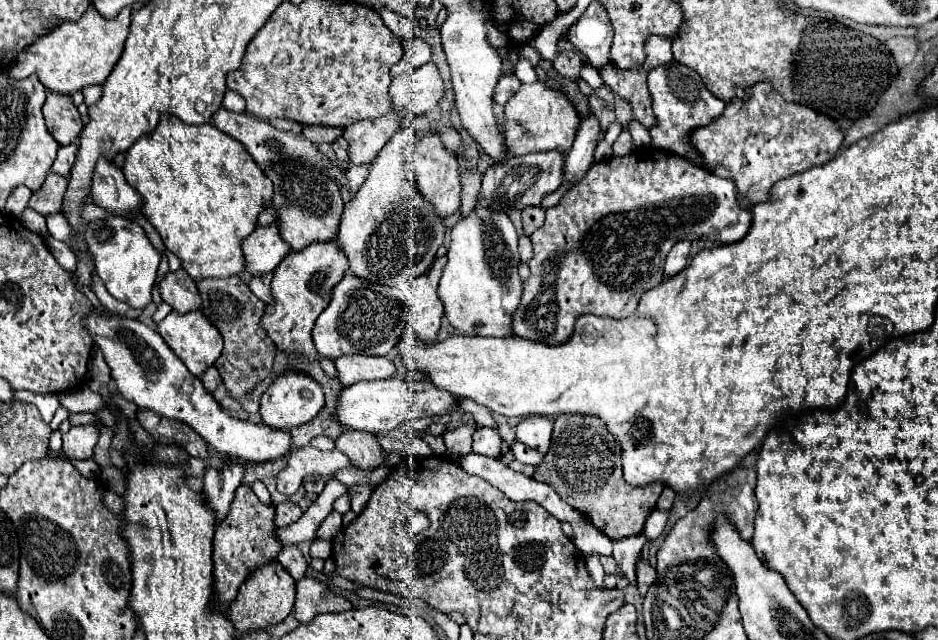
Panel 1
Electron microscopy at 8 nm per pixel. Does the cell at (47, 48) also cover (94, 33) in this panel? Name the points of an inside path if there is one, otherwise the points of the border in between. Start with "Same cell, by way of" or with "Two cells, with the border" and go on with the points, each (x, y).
Same cell, by way of (67, 52)

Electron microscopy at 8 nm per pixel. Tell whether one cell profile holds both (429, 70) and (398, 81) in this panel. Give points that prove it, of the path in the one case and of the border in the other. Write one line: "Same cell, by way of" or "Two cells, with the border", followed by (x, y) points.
Same cell, by way of (422, 84)

